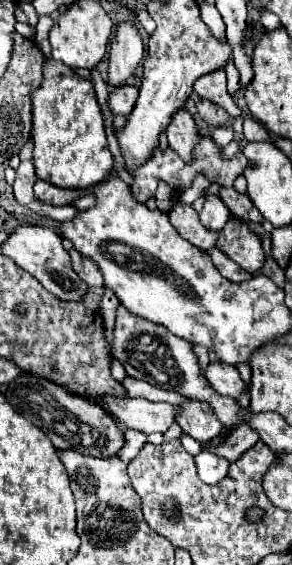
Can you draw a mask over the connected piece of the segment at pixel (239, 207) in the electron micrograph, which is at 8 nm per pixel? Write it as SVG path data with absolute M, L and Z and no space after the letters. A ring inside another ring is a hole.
M221 187L219 197L235 217L241 217L243 221L251 221L251 223L263 223L263 217L257 211L257 207L251 203L251 199L245 193L235 191L235 187Z

